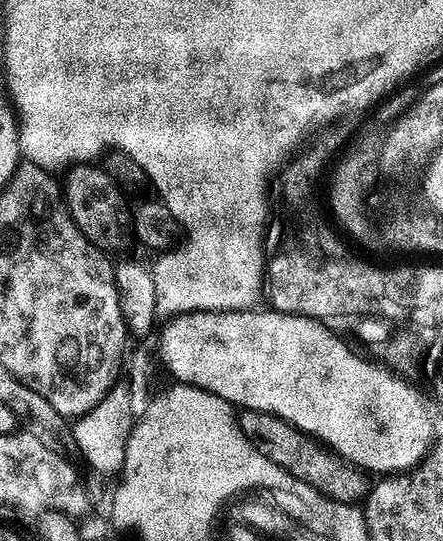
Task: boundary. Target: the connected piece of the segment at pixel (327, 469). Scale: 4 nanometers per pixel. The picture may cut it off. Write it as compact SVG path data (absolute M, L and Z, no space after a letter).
M240 409L237 421L240 432L251 441L253 448L257 448L261 456L273 460L273 464L285 468L293 477L322 490L324 494L339 502L359 504L366 499L369 493L368 475L352 462L346 462L339 454L333 453L323 443L300 432L297 427L260 410Z

